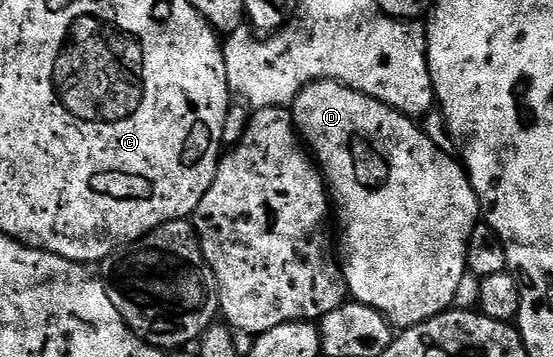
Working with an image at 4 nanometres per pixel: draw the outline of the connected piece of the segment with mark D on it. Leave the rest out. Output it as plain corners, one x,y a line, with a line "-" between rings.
315,81
313,85
308,85
292,102
290,112
292,122
296,124
297,134
310,150
311,156
326,182
330,201
334,206
335,220
336,217
340,220
338,260
344,271
344,284
348,287
351,300
360,301
366,307
374,307
392,326
400,331
428,321
430,318
453,308
458,295
458,283
462,283
468,268
466,263
468,240
482,217
480,200
476,198
476,192
473,191
470,179
464,172
463,164
453,154
443,153
441,149
434,147
434,143
430,143
423,128
413,118
404,116
366,94
348,89
345,85
339,85
337,81

